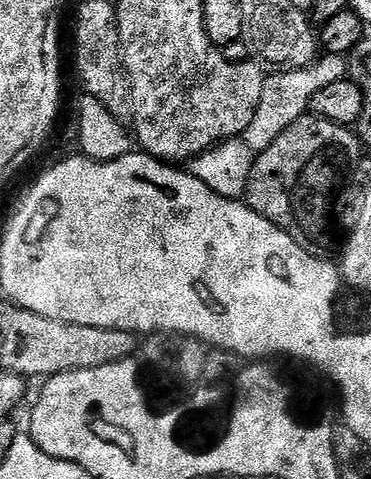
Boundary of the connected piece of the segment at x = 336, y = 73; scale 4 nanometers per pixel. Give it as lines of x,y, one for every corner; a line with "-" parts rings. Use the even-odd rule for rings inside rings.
333,53
321,56
305,69
295,69
289,73
276,71
265,76
262,99
258,99
258,111
254,111
254,119
250,119
250,127
246,127
243,141
255,154
266,151
266,147
270,147
270,143
274,143
274,139
278,139
278,135
286,131
286,127
293,125
311,110
312,100
314,95
318,95
318,91
330,87
330,83
338,83
347,77
348,58

